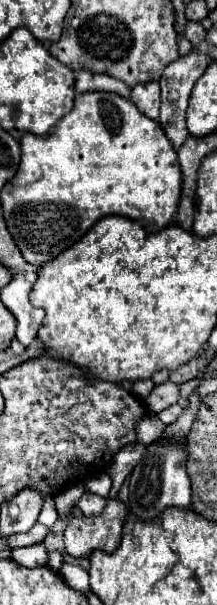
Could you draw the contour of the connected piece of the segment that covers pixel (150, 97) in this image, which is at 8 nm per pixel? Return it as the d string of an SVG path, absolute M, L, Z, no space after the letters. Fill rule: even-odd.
M149 81L145 85L135 85L131 91L131 101L139 107L141 113L145 113L147 117L155 119L159 117L159 83L157 81Z

